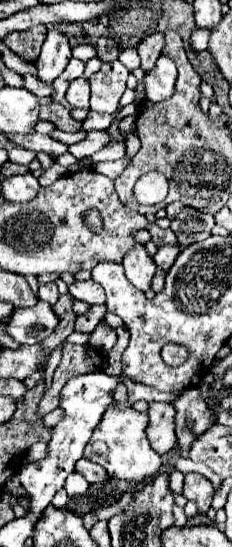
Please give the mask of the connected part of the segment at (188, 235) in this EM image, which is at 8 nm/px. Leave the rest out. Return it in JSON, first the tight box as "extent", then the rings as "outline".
{"extent":[167,201,215,247],"outline":[[[179,201],[167,205],[167,217],[171,219],[171,229],[177,235],[181,247],[205,241],[215,225],[215,219],[211,215],[191,209]]]}

